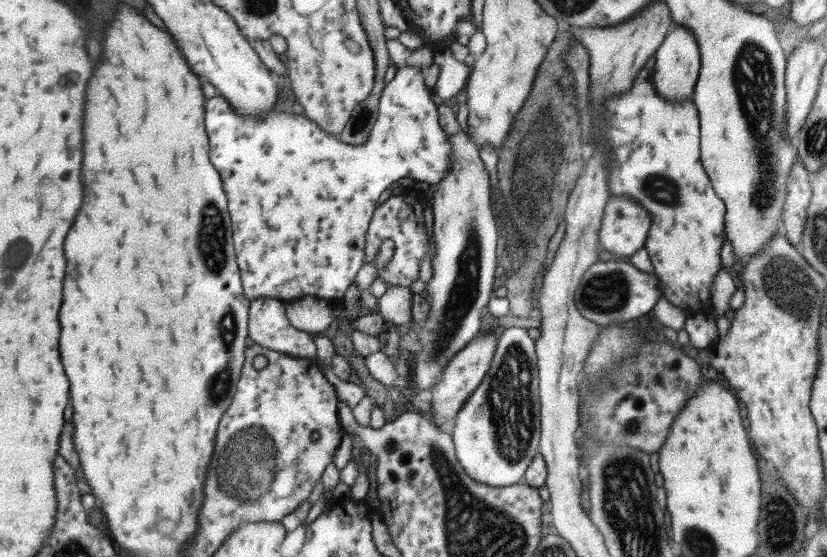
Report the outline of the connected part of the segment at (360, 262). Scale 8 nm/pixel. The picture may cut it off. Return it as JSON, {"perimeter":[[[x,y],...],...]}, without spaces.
{"perimeter":[[[408,64],[403,68],[397,67],[393,79],[386,84],[385,90],[380,98],[379,114],[377,122],[371,131],[370,137],[365,144],[354,145],[343,142],[339,137],[323,130],[313,119],[305,114],[296,115],[289,112],[275,112],[270,110],[262,117],[251,115],[240,115],[235,107],[223,96],[216,94],[206,101],[206,124],[207,132],[211,132],[211,162],[215,164],[219,174],[222,175],[226,194],[229,201],[230,215],[234,222],[234,243],[239,259],[239,266],[242,271],[242,283],[249,301],[256,299],[273,298],[283,302],[294,302],[307,296],[315,296],[319,299],[329,300],[336,305],[342,303],[347,290],[357,276],[357,272],[366,263],[366,238],[370,231],[370,224],[374,221],[374,214],[379,204],[379,198],[385,190],[391,189],[394,182],[402,178],[409,178],[415,182],[426,182],[428,185],[439,186],[451,172],[455,172],[457,161],[454,158],[454,148],[448,139],[448,134],[443,131],[439,124],[439,112],[437,104],[429,94],[429,88],[425,84],[425,70]]]}

